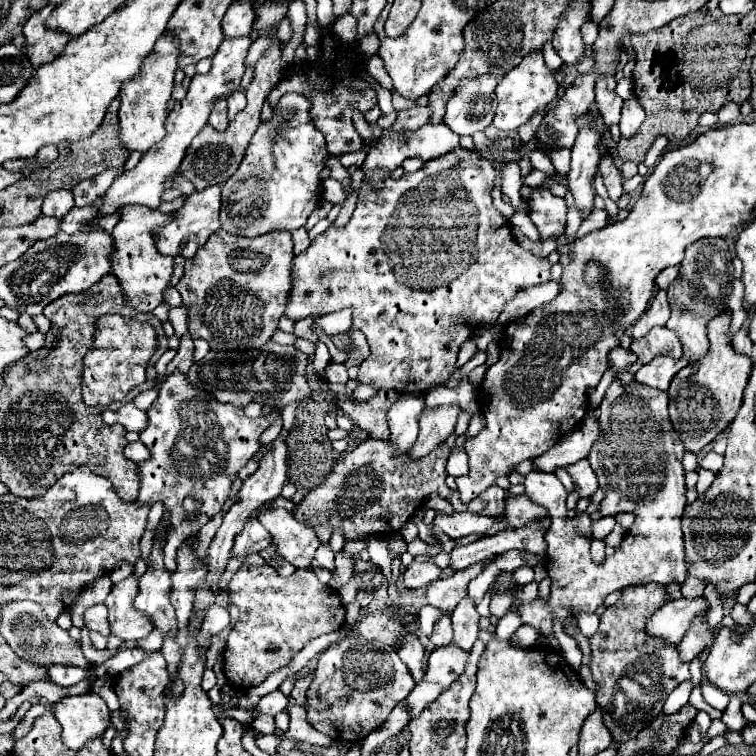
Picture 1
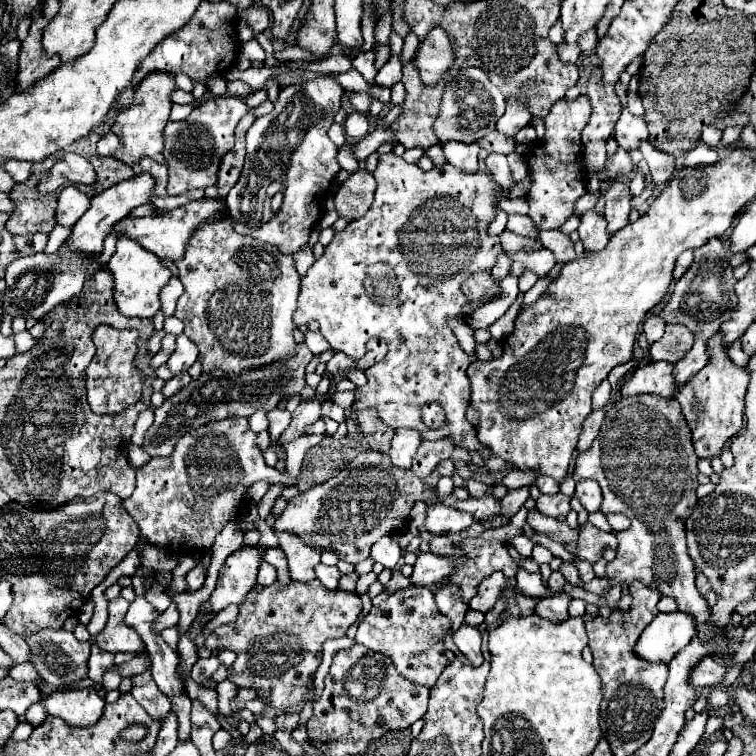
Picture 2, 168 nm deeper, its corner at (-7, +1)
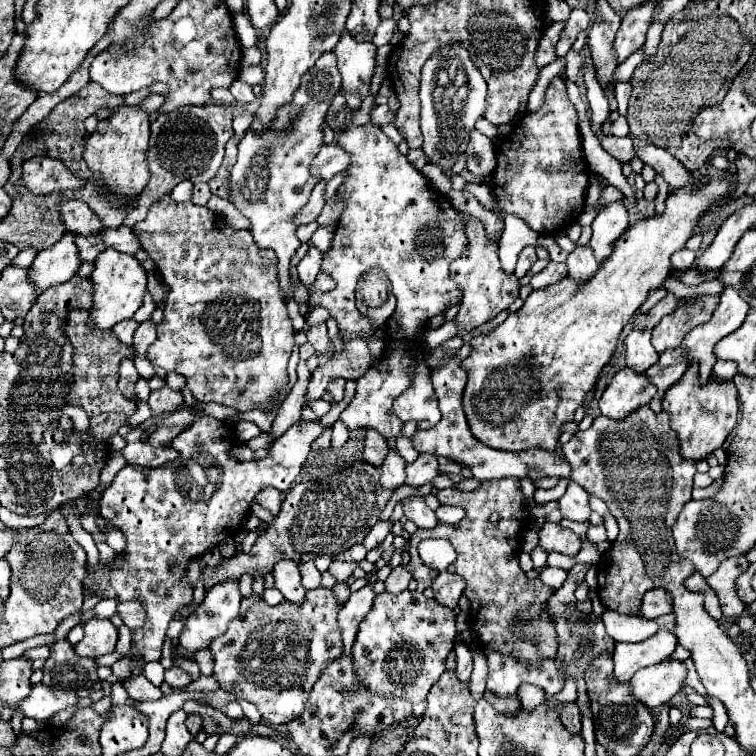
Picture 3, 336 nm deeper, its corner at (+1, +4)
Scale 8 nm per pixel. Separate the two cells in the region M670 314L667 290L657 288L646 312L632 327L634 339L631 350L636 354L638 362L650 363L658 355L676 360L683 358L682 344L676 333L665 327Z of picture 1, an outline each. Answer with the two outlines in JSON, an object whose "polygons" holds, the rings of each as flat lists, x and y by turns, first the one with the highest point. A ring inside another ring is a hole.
{"polygons":[[[657,288,650,299,646,312,634,323,632,335,634,338,642,338,649,334,652,328,665,326,670,314,667,290]],[[665,326,652,328,646,336,634,338,631,344,637,361,642,364,650,363,658,355,673,357,676,360,683,358,682,344,676,333]]]}

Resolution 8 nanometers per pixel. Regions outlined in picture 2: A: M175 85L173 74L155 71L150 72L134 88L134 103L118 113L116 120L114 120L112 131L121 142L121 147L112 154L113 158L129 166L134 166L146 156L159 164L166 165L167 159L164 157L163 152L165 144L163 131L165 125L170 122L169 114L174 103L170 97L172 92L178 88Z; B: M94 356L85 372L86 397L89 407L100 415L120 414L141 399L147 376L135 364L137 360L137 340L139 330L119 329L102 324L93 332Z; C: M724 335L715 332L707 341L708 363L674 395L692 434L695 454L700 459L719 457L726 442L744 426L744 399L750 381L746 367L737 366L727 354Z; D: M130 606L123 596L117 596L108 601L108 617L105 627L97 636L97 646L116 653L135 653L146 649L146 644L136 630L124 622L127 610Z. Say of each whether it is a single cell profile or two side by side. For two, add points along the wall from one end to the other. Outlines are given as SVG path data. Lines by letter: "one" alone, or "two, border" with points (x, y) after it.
A: one
B: one
C: one
D: one

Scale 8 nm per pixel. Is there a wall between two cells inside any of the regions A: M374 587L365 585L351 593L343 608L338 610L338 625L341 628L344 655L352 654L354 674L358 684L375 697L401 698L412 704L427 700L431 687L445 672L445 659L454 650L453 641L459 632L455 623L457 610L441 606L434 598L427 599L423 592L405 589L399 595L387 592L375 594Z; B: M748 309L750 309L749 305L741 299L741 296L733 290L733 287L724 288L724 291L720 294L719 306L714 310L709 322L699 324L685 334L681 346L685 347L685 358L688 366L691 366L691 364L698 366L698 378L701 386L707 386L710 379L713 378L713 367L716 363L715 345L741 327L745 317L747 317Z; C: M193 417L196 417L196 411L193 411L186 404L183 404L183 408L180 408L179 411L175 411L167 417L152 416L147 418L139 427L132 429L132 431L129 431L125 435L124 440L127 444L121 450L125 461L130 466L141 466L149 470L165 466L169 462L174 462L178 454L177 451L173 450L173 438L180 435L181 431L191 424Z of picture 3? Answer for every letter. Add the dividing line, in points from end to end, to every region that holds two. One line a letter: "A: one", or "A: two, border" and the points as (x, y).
A: two, border (376, 595), (359, 623), (351, 647), (352, 653)
B: one
C: one

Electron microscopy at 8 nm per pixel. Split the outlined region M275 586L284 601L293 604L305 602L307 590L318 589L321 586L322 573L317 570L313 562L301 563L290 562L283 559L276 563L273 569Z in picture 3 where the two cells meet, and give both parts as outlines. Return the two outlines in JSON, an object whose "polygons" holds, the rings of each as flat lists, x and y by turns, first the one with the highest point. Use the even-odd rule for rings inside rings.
{"polygons":[[[283,559,282,562,276,563,272,572,275,578,274,588,282,593,284,601,293,604,305,602,307,590,301,584,298,563]],[[313,562,298,564,301,574,301,584,306,590,318,589,321,586,322,573,317,570]]]}

